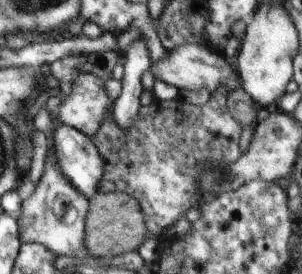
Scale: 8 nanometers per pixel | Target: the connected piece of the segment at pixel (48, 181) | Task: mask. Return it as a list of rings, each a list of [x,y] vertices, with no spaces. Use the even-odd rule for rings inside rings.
[[[43,104],[33,120],[35,131],[43,132],[48,143],[48,153],[44,162],[44,174],[34,190],[34,194],[22,203],[22,209],[16,214],[19,223],[21,243],[37,243],[52,253],[69,257],[88,256],[84,245],[85,219],[89,208],[89,199],[81,194],[64,177],[55,156],[54,132],[56,125]]]

